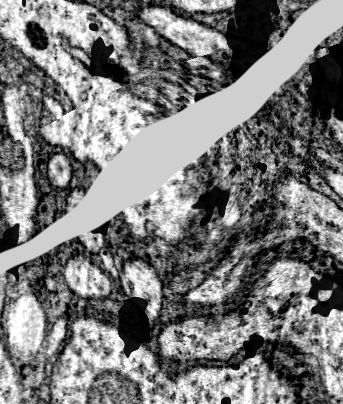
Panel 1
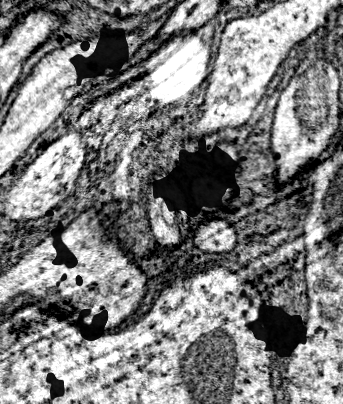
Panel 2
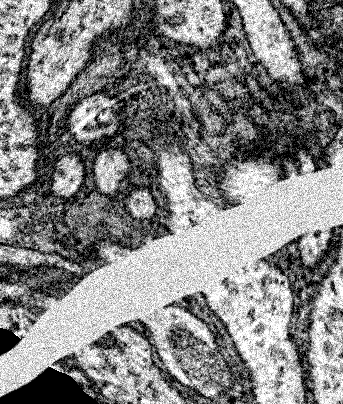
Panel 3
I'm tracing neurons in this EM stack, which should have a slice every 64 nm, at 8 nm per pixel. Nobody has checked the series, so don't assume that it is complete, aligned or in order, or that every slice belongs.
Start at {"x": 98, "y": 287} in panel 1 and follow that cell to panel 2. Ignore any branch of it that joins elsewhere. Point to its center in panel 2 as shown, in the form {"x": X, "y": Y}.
{"x": 218, "y": 236}

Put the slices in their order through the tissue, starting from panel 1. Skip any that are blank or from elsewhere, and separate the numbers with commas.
1, 3, 2

